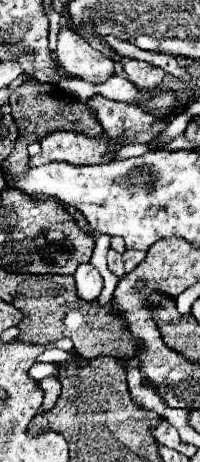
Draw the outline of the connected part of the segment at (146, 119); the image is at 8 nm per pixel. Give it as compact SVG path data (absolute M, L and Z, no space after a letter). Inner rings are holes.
M101 95L87 99L87 105L95 107L95 113L99 115L103 131L113 145L123 143L123 131L147 131L147 127L151 127L157 121L157 117L143 111L141 107L109 101Z

